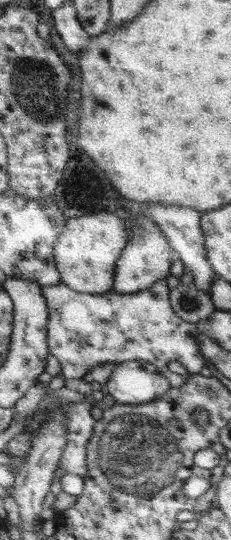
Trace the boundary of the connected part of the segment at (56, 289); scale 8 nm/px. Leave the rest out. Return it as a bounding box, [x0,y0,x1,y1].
[43,279,206,387]

